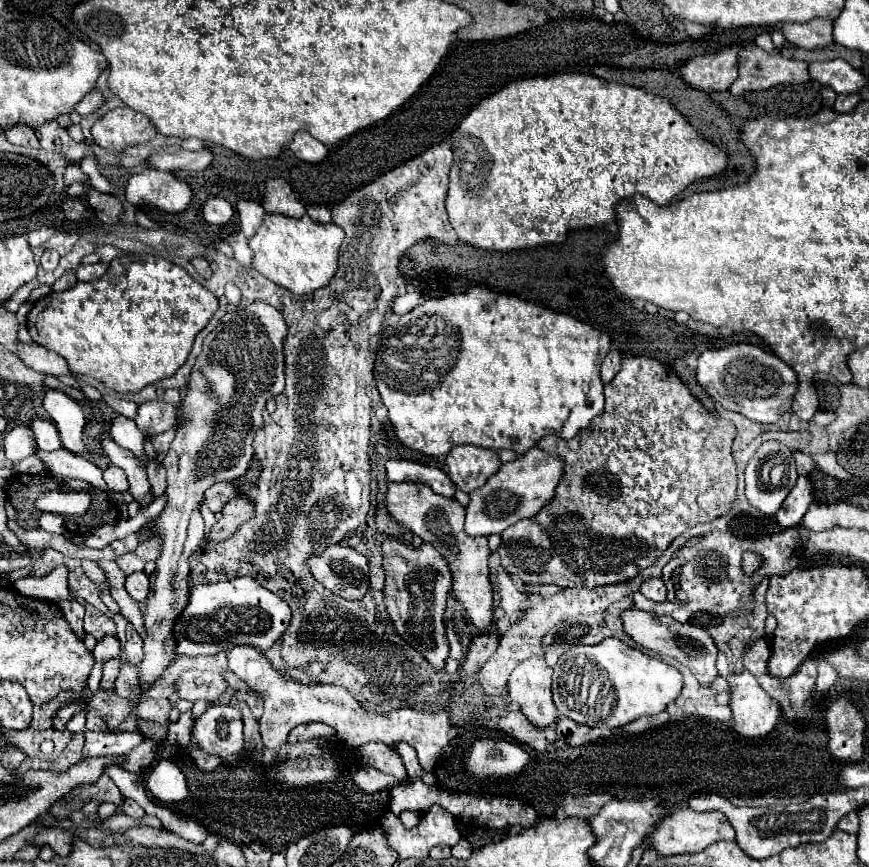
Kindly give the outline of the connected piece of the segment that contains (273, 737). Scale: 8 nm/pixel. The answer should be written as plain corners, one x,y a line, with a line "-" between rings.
238,645
228,653
228,667
240,679
244,679
254,691
264,695
264,713
260,717
260,733
266,747
282,747
286,743
288,733
302,723
320,721
332,725
338,731
338,737
350,747
362,747
370,741
382,741
386,745
394,745
398,741
406,741
418,753
418,761
426,773
434,769
438,753
448,745
450,737
450,715
446,711
416,711
408,707
394,709
390,713
372,713
366,711
346,689
336,685
302,685
298,681
286,681
280,677
276,667
254,647

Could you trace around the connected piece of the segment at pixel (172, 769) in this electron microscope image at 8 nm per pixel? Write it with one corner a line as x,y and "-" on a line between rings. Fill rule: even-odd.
158,761
154,765
154,769
148,775
148,789
150,793
160,799
162,803
170,803
170,801
182,801
188,796
188,788
186,782
182,779
183,775
178,772
178,768
174,763
168,761
-
176,778
181,781
183,788
176,787

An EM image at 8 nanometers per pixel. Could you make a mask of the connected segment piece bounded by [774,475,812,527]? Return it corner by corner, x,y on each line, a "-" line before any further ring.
800,475
792,491
788,493
786,501
782,503
780,511
776,513
774,517
776,523
782,527
796,527
802,521
810,503
812,503
812,483
806,475

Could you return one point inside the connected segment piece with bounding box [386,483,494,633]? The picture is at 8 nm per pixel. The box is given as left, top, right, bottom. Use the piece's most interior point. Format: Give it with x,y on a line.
440,522

